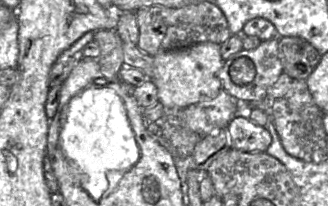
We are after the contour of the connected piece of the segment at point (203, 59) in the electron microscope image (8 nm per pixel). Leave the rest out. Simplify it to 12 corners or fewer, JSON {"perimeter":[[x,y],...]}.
{"perimeter":[[220,44],[153,56],[166,110],[183,110],[222,89]]}

